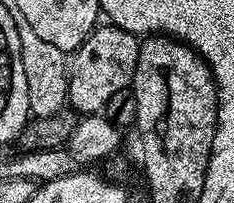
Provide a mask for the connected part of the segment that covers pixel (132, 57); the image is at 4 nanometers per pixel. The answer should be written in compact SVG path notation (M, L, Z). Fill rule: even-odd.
M112 25L94 27L93 32L83 41L83 45L72 52L71 62L68 64L68 106L81 115L104 112L104 107L120 93L121 83L132 84L140 48L138 36L127 29L119 29Z

